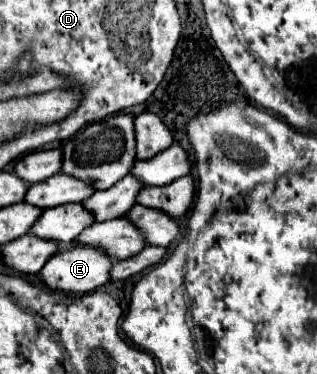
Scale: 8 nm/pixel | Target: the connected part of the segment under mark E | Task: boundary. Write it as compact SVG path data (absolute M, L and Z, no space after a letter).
M71 246L57 252L41 270L41 280L49 288L69 292L91 292L111 278L115 260L107 252L91 246Z

